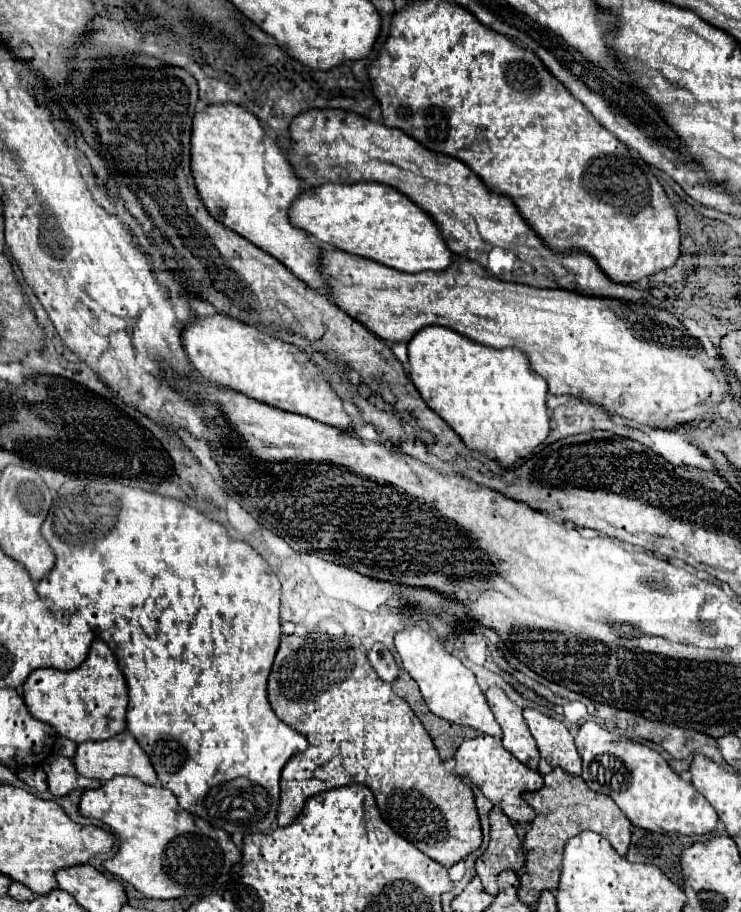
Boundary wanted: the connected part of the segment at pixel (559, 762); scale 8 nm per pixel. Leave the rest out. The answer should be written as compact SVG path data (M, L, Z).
M532 708L524 710L524 720L538 744L538 750L540 750L538 772L548 774L556 766L560 766L566 772L580 776L582 758L576 750L574 738L568 732L568 728L562 722L558 722L538 710L532 710Z

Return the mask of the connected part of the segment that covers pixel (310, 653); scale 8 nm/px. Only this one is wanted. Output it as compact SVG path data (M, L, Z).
M308 634L308 636L284 636L268 678L268 700L274 714L304 734L308 748L302 754L290 758L282 770L280 778L280 806L278 824L292 824L306 800L318 792L330 790L344 784L364 784L372 790L382 820L404 840L414 844L420 852L450 868L452 864L464 860L470 852L478 850L482 844L482 830L476 814L472 788L456 774L448 772L434 748L432 738L424 730L412 708L398 698L390 684L382 682L374 668L370 666L366 652L360 650L362 644L354 636L332 636L332 634Z

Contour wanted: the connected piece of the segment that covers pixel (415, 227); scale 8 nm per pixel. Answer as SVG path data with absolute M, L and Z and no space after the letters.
M380 182L322 184L308 188L292 204L290 220L294 226L310 232L318 242L334 244L338 250L366 256L400 272L438 272L446 270L454 260L432 216L422 212L406 194Z

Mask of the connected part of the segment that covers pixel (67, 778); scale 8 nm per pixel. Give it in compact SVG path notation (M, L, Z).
M58 756L50 764L44 766L44 772L48 776L48 788L54 796L66 796L70 790L78 788L78 772L74 770L74 764L70 758Z

